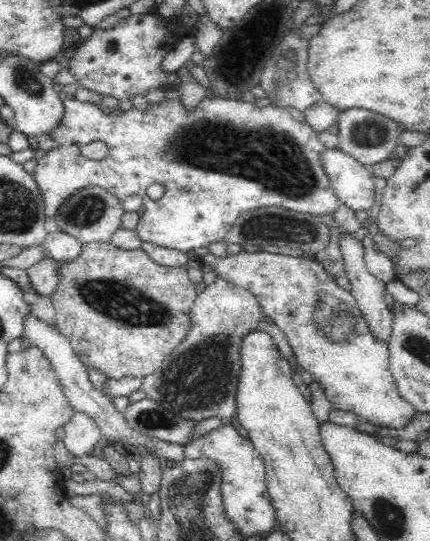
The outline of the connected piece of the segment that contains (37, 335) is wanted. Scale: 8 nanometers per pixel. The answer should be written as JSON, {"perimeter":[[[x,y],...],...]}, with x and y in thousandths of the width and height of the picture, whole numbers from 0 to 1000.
{"perimeter":[[[70,580],[60,586],[60,593],[56,593],[51,621],[72,638],[86,638],[88,643],[98,645],[98,651],[112,660],[116,673],[130,682],[151,732],[163,739],[170,762],[195,762],[200,769],[216,771],[219,784],[228,787],[235,804],[242,804],[251,817],[305,830],[328,826],[330,830],[342,830],[344,835],[358,834],[367,845],[386,845],[386,848],[409,852],[409,856],[428,852],[426,823],[391,819],[358,808],[349,810],[298,787],[288,767],[272,760],[270,752],[260,747],[260,739],[242,732],[237,725],[228,725],[219,710],[205,702],[205,688],[200,688],[200,680],[195,680],[195,673],[184,664],[184,658],[172,651],[167,634],[121,601]]]}

